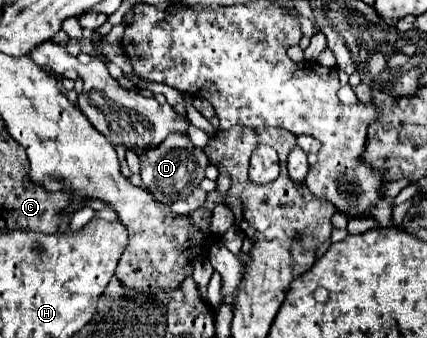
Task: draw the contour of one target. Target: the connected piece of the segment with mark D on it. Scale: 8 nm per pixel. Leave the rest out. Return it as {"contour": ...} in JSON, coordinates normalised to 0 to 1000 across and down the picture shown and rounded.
{"contour":[[[405,396],[377,432],[330,456],[330,533],[335,533],[335,550],[372,598],[400,604],[410,592],[438,586],[443,568],[452,568],[466,550],[466,538],[475,533],[475,509],[480,509],[485,485],[489,485],[489,473],[485,473],[485,456],[475,444],[452,438],[452,426],[438,402]]]}

